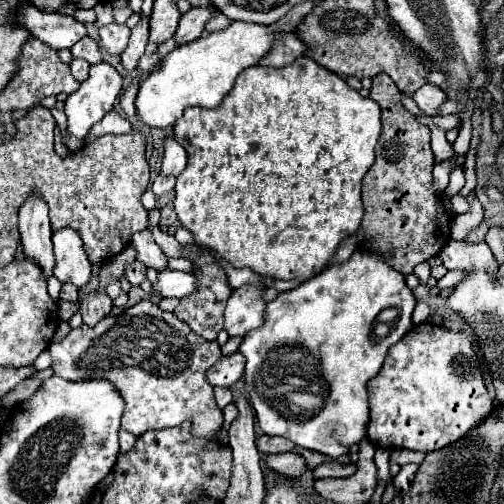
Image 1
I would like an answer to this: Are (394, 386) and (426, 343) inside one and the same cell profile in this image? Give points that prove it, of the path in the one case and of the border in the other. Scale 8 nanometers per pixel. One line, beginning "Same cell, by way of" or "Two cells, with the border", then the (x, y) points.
Same cell, by way of (411, 372), (414, 355)

